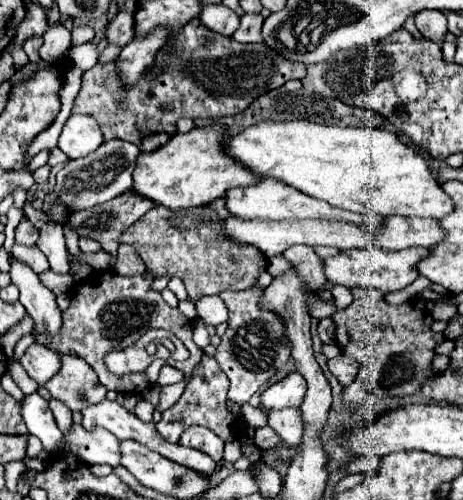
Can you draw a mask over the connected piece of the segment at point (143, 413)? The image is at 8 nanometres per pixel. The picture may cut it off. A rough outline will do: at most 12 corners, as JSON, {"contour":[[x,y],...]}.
{"contour":[[138,401],[134,415],[152,423],[154,407],[148,401]]}

